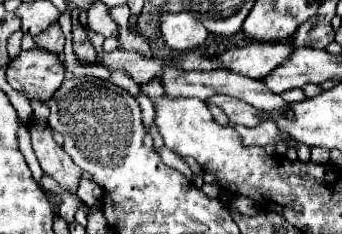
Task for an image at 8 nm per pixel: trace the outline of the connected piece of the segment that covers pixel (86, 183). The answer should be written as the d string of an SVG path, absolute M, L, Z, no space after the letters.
M81 179L77 187L77 197L87 205L99 205L103 201L103 189L99 189L99 185L95 185L95 181L91 179Z

